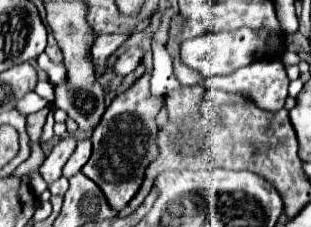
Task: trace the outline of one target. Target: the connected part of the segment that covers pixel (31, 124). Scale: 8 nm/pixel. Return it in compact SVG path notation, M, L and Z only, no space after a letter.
M44 107L42 111L32 113L32 115L28 115L28 117L26 117L26 131L28 131L28 135L30 135L30 139L32 139L32 141L38 141L40 131L42 131L42 127L44 127L44 123L46 123L48 113L50 113L50 109L48 109L48 107Z

